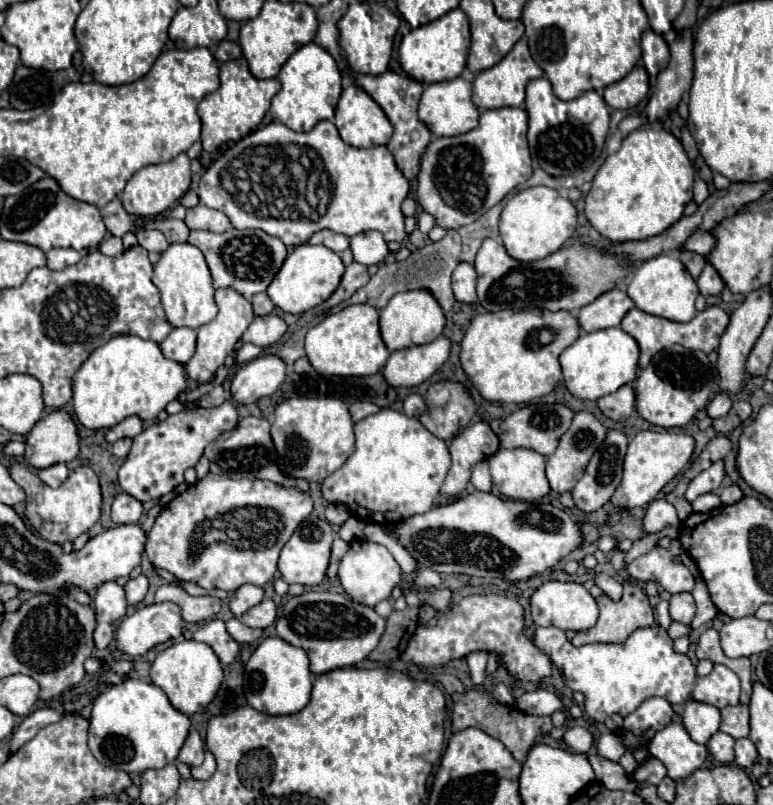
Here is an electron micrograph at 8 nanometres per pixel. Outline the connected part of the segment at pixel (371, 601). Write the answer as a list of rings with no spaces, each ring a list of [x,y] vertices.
[[[357,539],[357,541],[349,543],[349,551],[339,565],[339,581],[341,581],[341,587],[357,603],[375,607],[379,601],[387,599],[391,595],[393,587],[397,587],[401,583],[401,567],[397,565],[397,561],[393,559],[393,555],[389,553],[389,549],[385,545]]]

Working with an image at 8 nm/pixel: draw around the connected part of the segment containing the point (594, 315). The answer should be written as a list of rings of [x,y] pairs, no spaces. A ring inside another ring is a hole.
[[[621,289],[599,295],[593,303],[581,307],[579,323],[583,331],[599,331],[607,327],[619,327],[623,317],[635,307],[629,295]]]

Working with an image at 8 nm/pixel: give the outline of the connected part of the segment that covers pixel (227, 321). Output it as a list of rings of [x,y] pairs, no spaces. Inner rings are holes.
[[[217,289],[215,291],[215,303],[219,307],[219,313],[217,313],[217,317],[211,323],[207,323],[207,325],[197,329],[197,349],[195,349],[195,355],[189,359],[189,363],[185,363],[187,375],[191,379],[199,381],[199,383],[211,381],[215,377],[215,373],[223,365],[225,357],[233,351],[235,341],[245,333],[245,329],[249,327],[249,323],[255,317],[251,301],[247,301],[241,293],[237,293],[233,289]]]

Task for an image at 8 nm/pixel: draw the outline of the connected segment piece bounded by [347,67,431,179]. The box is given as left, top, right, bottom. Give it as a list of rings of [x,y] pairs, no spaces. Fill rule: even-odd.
[[[347,67],[347,71],[351,73],[355,85],[359,85],[367,95],[371,95],[371,99],[385,111],[387,119],[393,125],[393,137],[387,143],[387,149],[393,153],[397,167],[401,169],[401,173],[407,179],[415,179],[419,175],[419,167],[421,167],[421,157],[427,149],[427,145],[431,143],[431,131],[427,129],[427,125],[417,117],[417,103],[421,99],[423,93],[423,85],[417,83],[411,77],[401,77],[395,71],[385,71],[381,75],[361,75],[355,73],[351,67]]]

